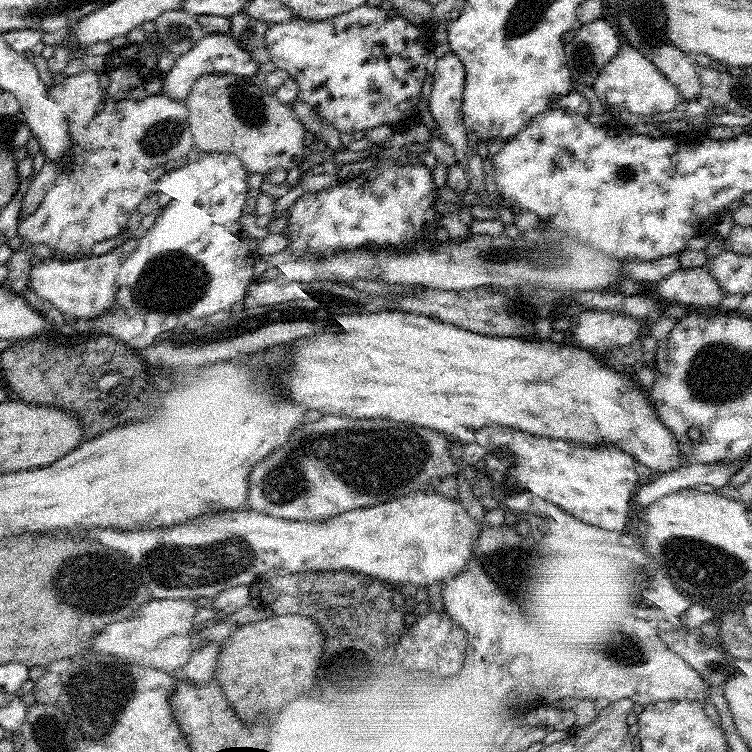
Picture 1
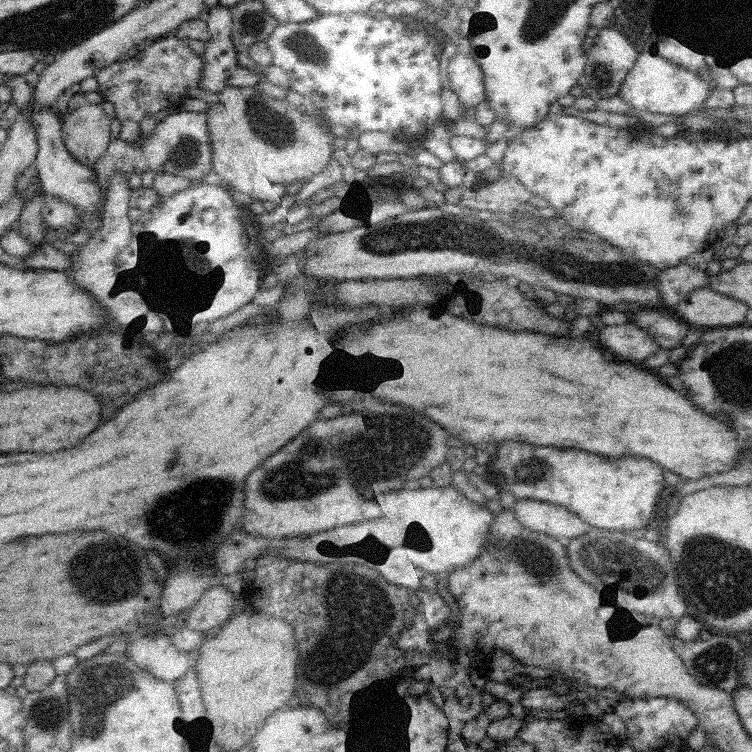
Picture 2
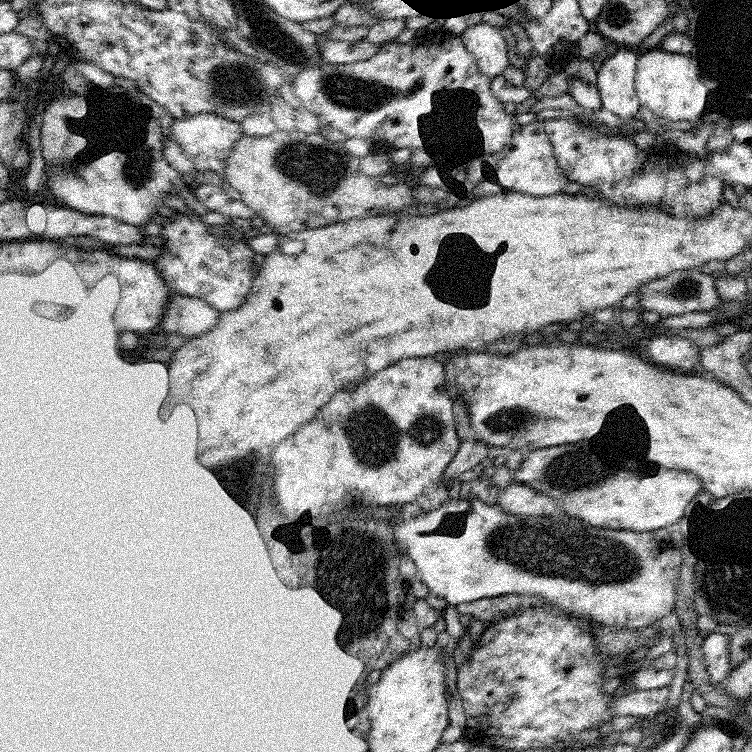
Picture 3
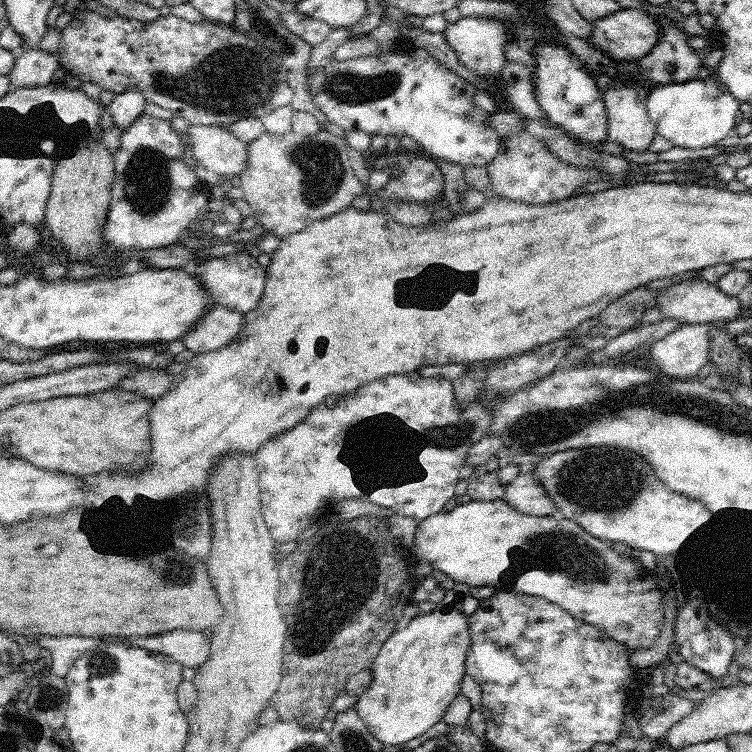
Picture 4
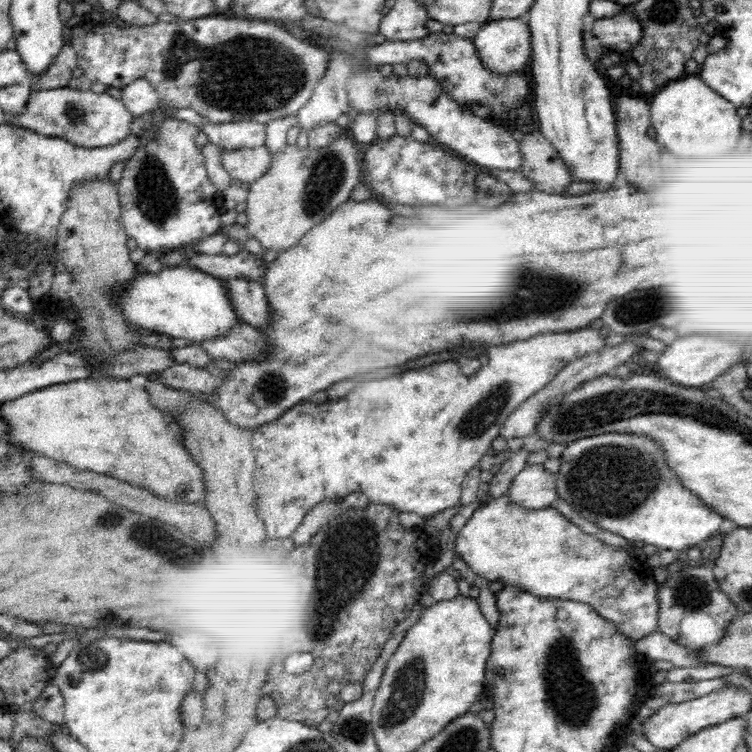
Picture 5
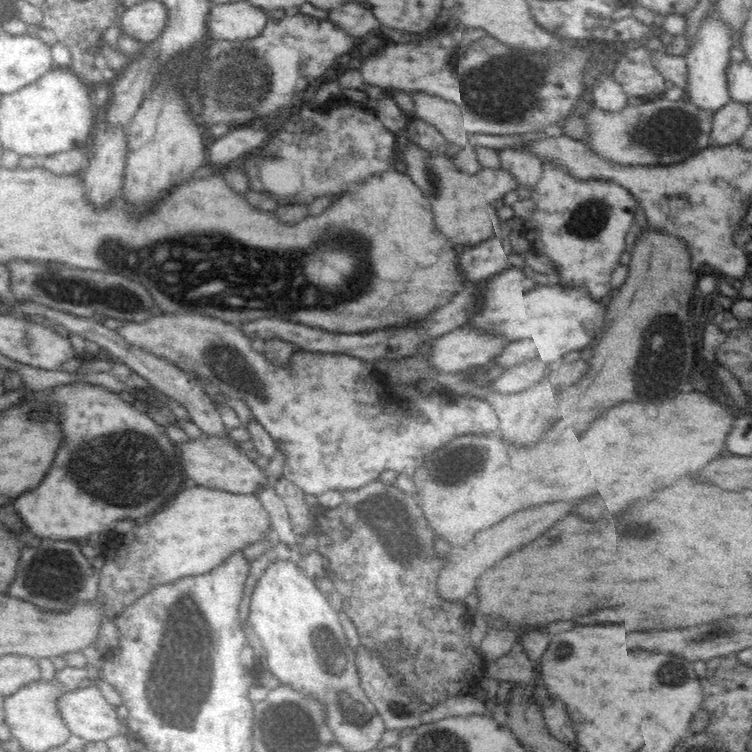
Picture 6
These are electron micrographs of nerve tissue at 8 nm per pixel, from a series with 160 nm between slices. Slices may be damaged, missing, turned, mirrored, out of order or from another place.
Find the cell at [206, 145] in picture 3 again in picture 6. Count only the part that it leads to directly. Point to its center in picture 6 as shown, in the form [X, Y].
[488, 187]

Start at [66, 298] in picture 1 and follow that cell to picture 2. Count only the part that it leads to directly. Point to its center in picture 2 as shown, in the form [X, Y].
[93, 269]

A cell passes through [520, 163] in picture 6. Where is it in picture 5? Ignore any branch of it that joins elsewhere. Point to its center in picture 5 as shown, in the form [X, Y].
[243, 135]

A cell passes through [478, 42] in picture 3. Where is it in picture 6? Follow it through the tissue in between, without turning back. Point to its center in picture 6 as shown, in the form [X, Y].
[242, 21]

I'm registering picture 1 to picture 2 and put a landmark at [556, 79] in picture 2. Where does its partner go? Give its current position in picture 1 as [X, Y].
[546, 74]

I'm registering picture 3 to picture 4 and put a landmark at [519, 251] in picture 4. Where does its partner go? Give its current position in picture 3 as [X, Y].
[534, 234]

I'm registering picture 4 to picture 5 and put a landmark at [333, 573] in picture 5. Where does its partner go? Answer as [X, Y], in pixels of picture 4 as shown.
[328, 576]

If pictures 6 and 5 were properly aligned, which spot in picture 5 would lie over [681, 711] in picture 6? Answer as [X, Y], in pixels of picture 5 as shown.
[74, 697]

